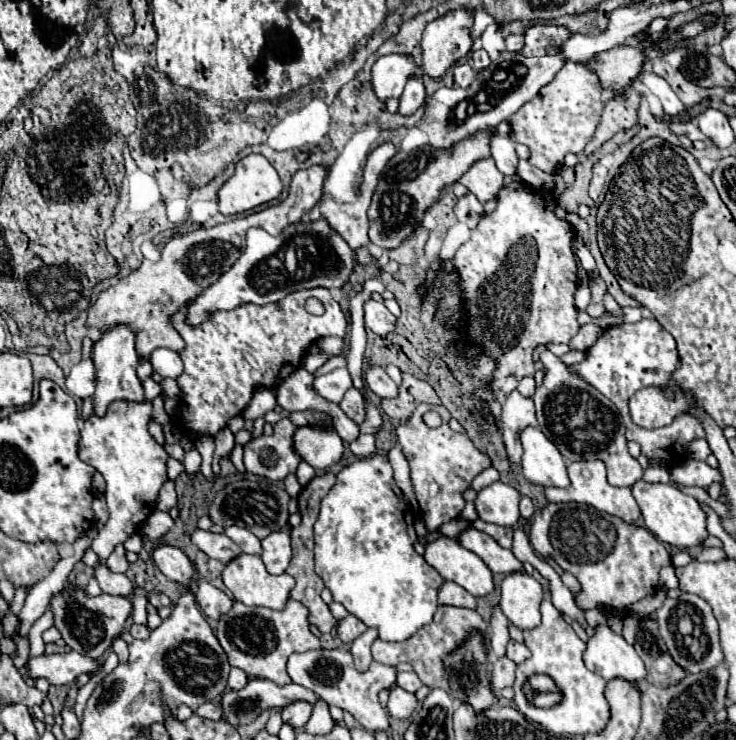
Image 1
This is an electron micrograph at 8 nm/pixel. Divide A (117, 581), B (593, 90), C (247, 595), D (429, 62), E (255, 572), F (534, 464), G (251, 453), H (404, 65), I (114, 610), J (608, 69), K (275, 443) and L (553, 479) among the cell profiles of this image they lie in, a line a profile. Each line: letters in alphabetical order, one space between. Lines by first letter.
A
B
C E
D
F L
G K
H
I
J

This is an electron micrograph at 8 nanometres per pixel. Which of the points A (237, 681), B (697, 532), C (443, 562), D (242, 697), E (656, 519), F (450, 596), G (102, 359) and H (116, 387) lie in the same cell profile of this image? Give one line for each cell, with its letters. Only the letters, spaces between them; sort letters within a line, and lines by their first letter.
A
B E
C
D
F
G H

